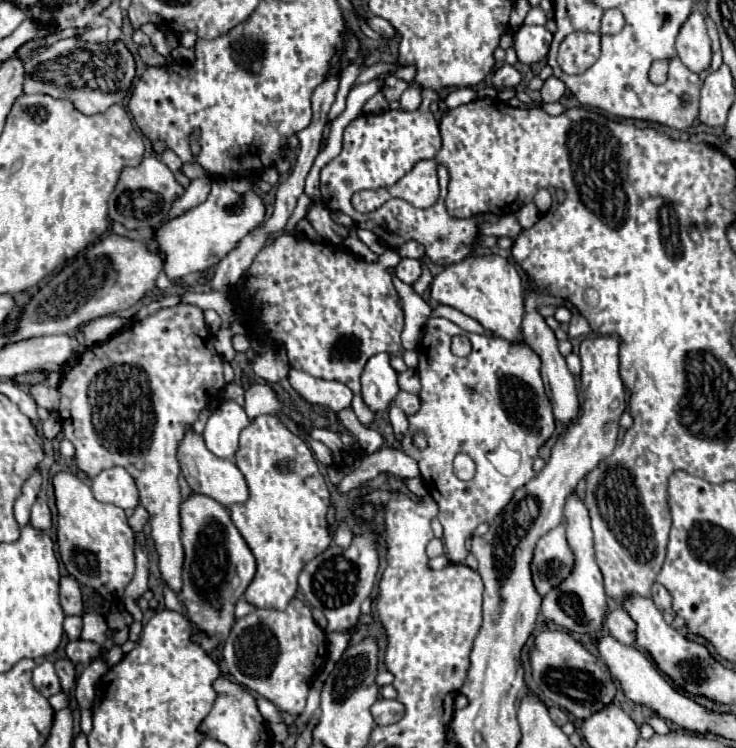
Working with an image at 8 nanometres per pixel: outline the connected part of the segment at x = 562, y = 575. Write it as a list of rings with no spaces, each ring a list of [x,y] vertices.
[[[563,519],[563,523],[545,533],[533,549],[531,575],[533,585],[541,597],[545,597],[551,589],[559,587],[559,583],[565,581],[573,571],[575,555],[567,543],[565,525],[567,521]]]

